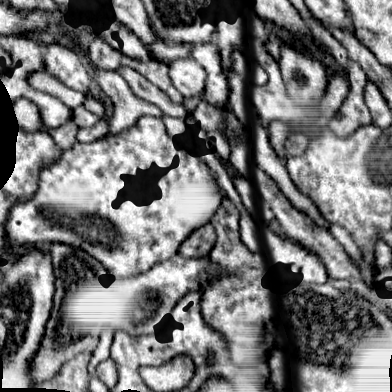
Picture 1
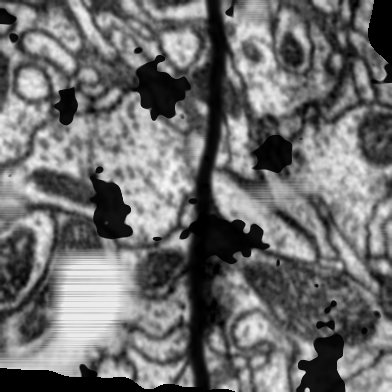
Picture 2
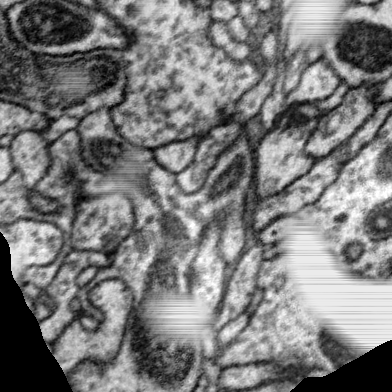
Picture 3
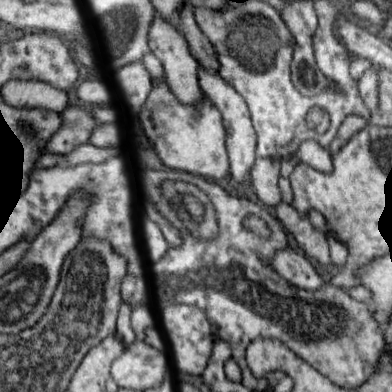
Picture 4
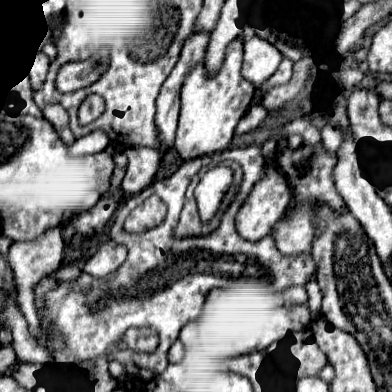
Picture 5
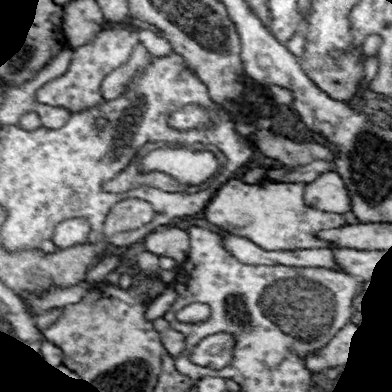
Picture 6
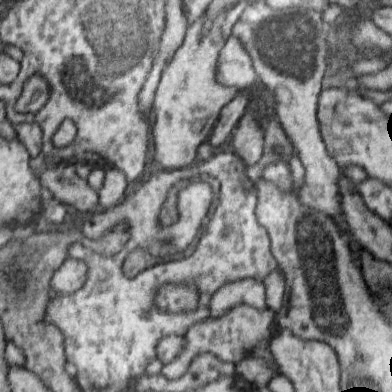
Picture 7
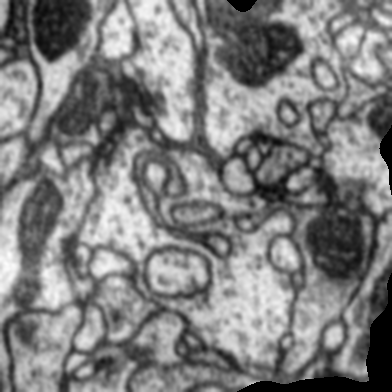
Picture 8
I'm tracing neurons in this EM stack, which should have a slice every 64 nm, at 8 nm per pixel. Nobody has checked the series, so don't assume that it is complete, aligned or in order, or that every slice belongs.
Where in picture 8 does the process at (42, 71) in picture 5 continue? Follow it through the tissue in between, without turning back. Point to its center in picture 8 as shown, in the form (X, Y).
(349, 44)

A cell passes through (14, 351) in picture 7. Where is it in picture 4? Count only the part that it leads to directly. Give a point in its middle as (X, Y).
(383, 277)

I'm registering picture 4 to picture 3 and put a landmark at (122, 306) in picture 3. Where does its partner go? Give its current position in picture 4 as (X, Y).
(276, 351)

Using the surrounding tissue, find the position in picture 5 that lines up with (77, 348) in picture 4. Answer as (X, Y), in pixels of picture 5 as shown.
(362, 336)

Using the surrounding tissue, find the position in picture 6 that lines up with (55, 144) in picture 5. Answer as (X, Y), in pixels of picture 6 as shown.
(150, 331)

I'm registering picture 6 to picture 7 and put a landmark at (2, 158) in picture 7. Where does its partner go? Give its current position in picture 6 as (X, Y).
(136, 350)

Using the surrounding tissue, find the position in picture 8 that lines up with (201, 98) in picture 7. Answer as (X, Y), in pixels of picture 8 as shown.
(152, 72)

